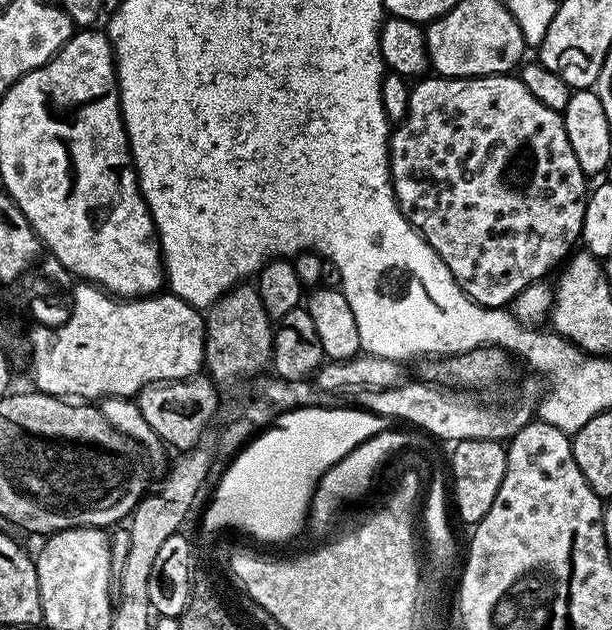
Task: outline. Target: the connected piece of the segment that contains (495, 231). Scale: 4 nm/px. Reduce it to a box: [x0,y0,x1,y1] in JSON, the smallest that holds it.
[389,75,587,309]

